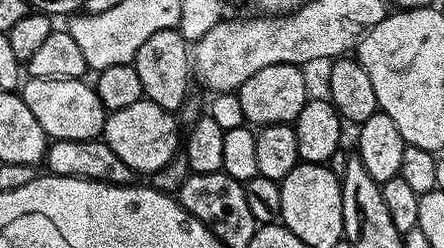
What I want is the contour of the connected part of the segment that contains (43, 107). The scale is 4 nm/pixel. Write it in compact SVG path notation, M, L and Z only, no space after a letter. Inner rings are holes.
M29 76L20 85L19 94L23 102L27 102L27 110L35 114L39 126L43 126L46 137L50 141L70 140L71 142L83 142L84 140L96 140L104 133L105 117L107 115L103 102L99 102L99 94L92 83L85 84L84 79L64 80L63 78L35 78Z

